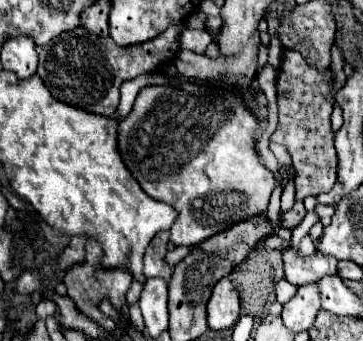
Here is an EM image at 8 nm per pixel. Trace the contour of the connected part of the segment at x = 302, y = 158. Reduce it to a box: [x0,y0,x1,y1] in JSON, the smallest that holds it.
[271,50,337,200]

